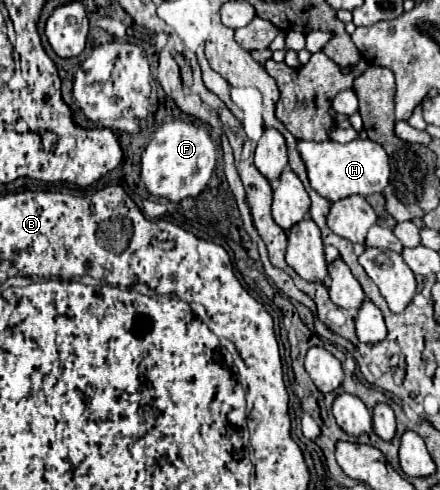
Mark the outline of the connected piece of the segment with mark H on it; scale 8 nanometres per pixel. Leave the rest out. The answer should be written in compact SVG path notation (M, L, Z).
M356 139L346 145L336 141L300 141L298 151L306 163L312 189L328 201L340 201L352 195L366 197L372 193L382 193L390 181L388 155L378 143L370 139Z

